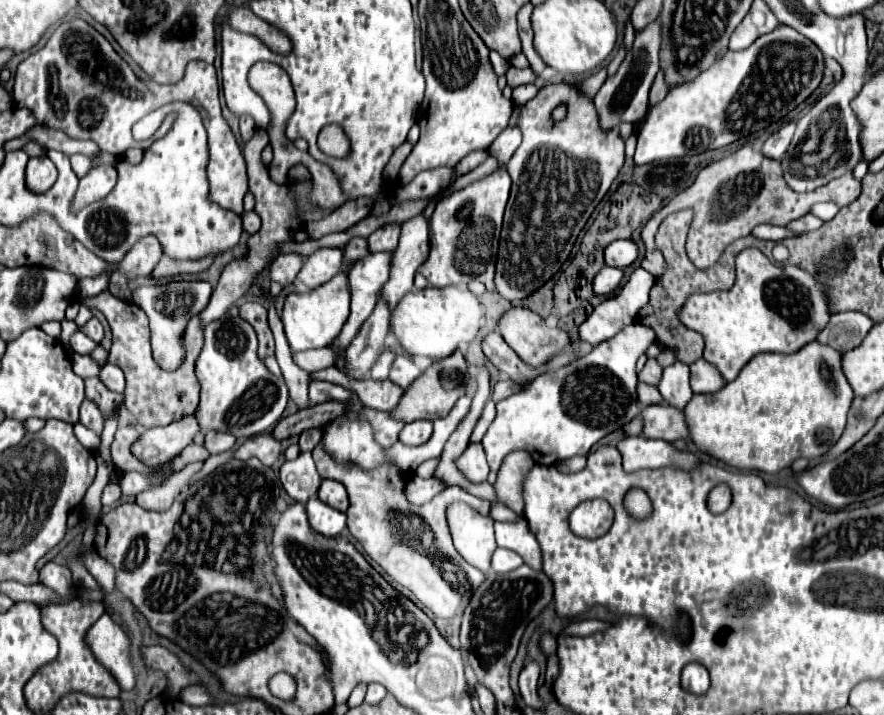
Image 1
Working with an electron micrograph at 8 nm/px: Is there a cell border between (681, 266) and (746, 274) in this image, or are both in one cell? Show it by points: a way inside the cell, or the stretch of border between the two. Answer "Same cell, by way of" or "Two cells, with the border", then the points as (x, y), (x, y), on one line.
Two cells, with the border (680, 321), (677, 311), (685, 304), (689, 295), (729, 290), (733, 287), (736, 281), (736, 258), (743, 249), (760, 249), (770, 260), (774, 261)

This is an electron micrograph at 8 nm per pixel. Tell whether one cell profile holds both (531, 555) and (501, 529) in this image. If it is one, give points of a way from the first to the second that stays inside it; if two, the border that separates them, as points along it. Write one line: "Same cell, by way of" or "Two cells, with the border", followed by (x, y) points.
Same cell, by way of (519, 538)

